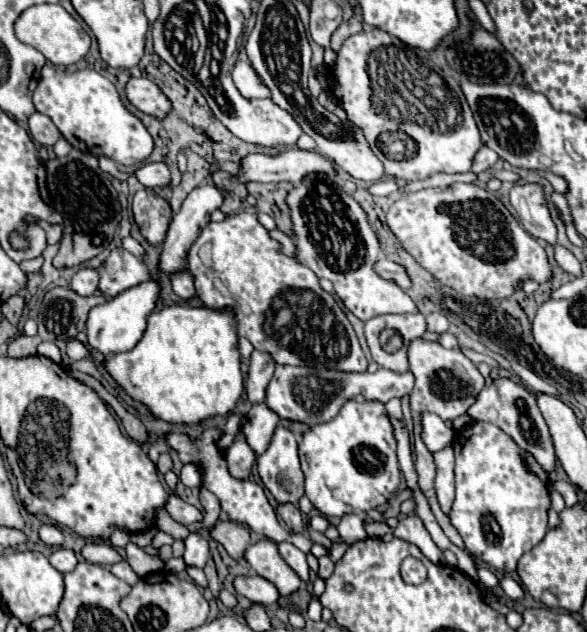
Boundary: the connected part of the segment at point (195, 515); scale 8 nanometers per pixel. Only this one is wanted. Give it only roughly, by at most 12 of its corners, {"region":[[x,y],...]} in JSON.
{"region":[[170,495],[166,511],[174,521],[190,525],[202,519],[194,505]]}

